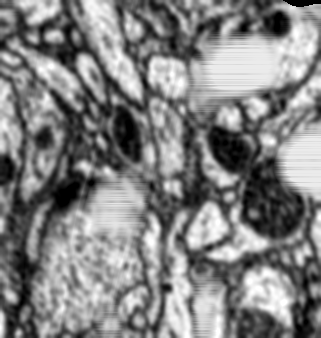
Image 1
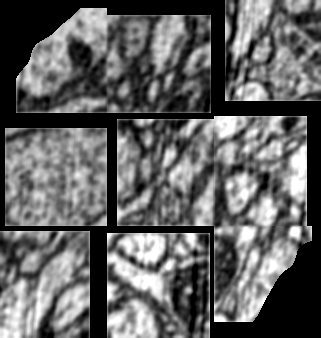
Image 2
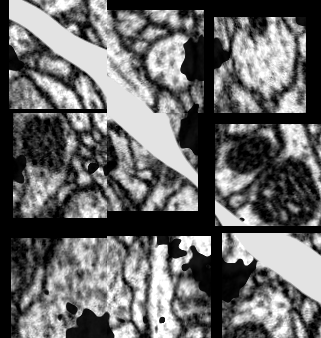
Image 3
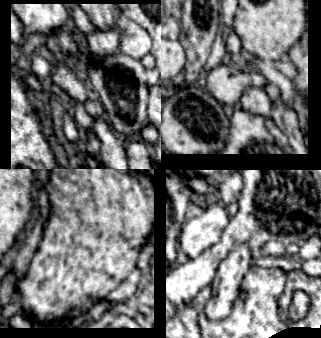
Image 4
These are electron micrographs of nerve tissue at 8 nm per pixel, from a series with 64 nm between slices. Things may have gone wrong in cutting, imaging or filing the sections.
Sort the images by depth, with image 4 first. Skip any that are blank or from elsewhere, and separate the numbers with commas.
4, 2, 1, 3

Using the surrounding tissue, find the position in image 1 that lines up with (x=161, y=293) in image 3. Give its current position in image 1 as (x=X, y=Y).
(x=178, y=262)

